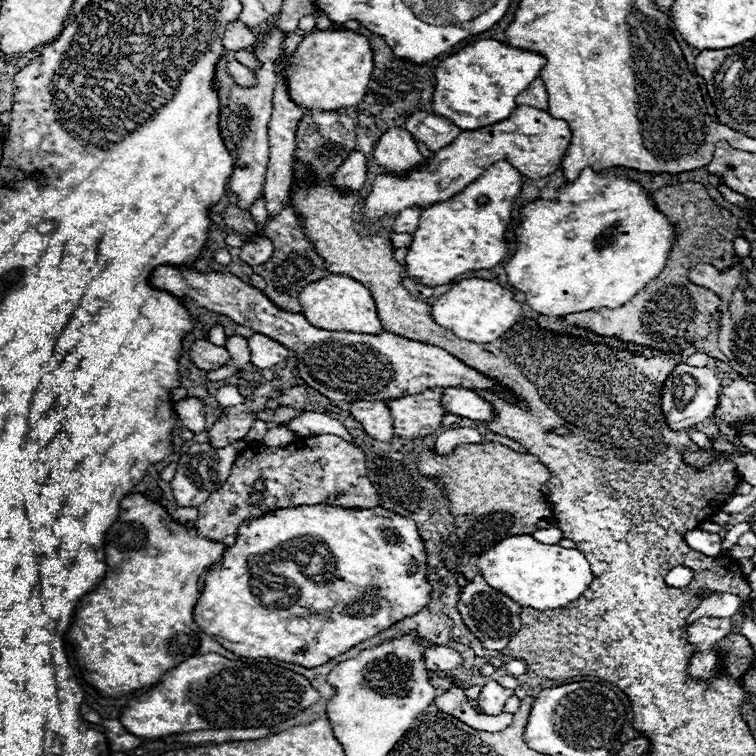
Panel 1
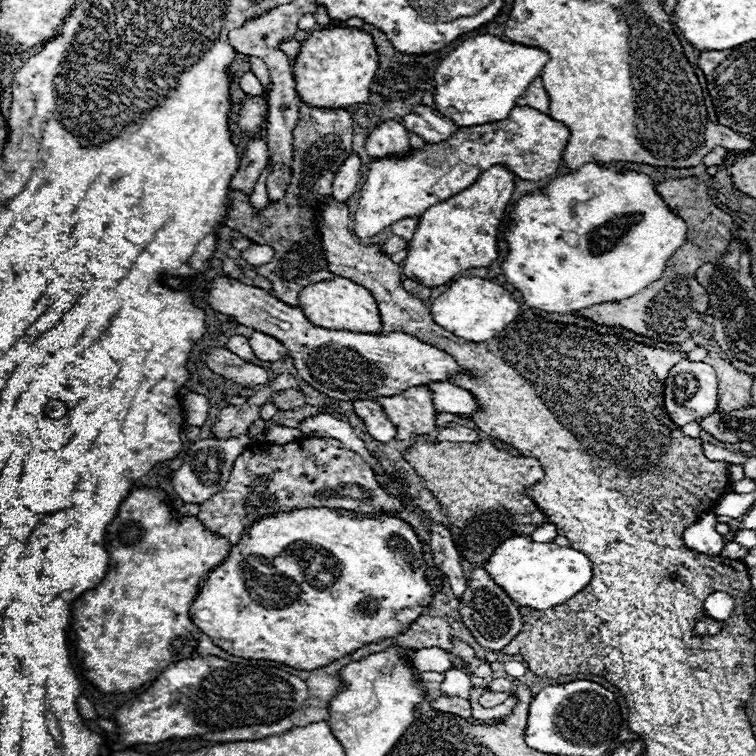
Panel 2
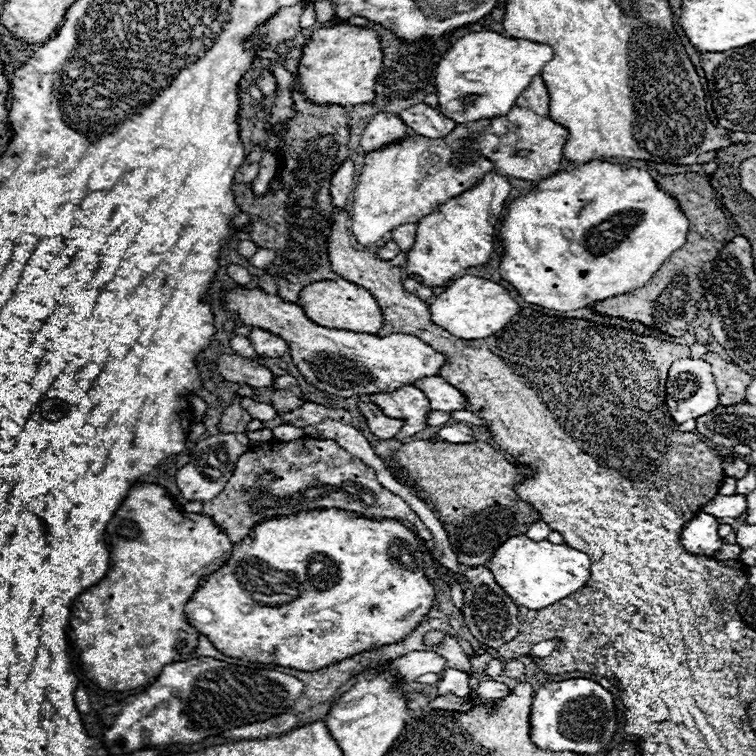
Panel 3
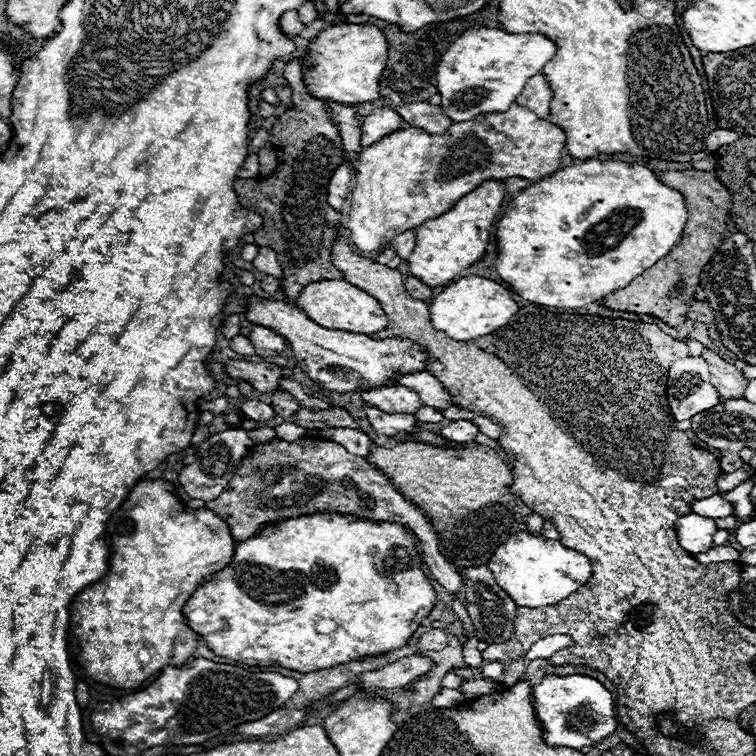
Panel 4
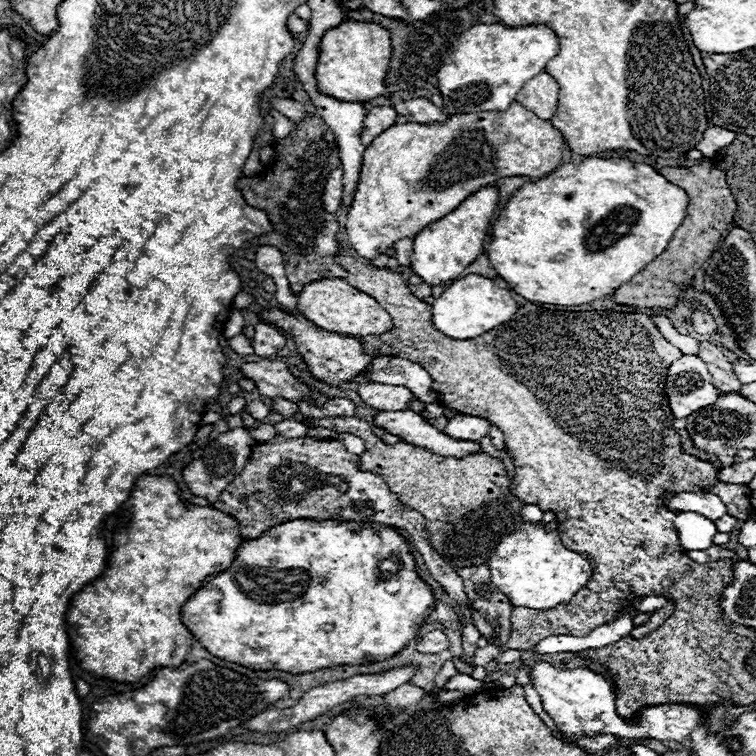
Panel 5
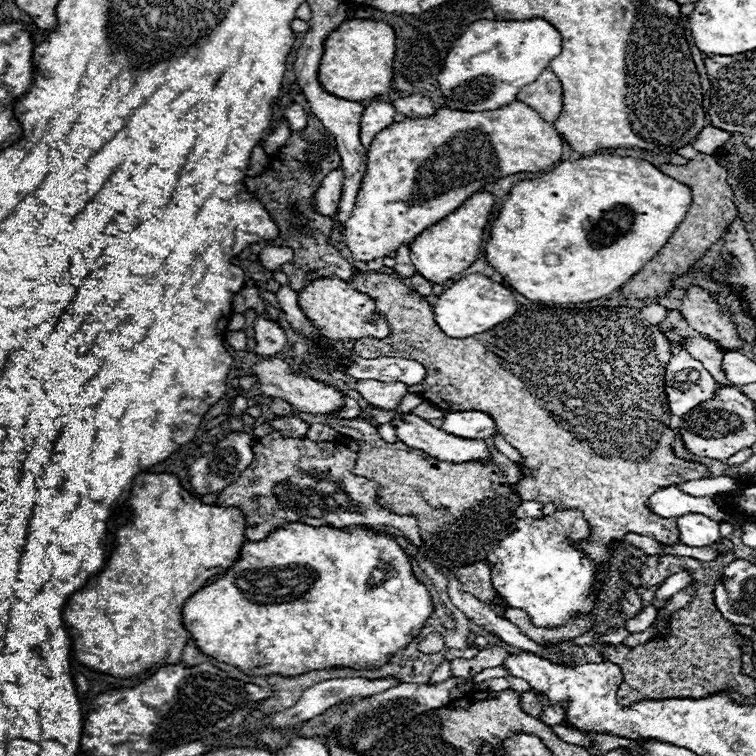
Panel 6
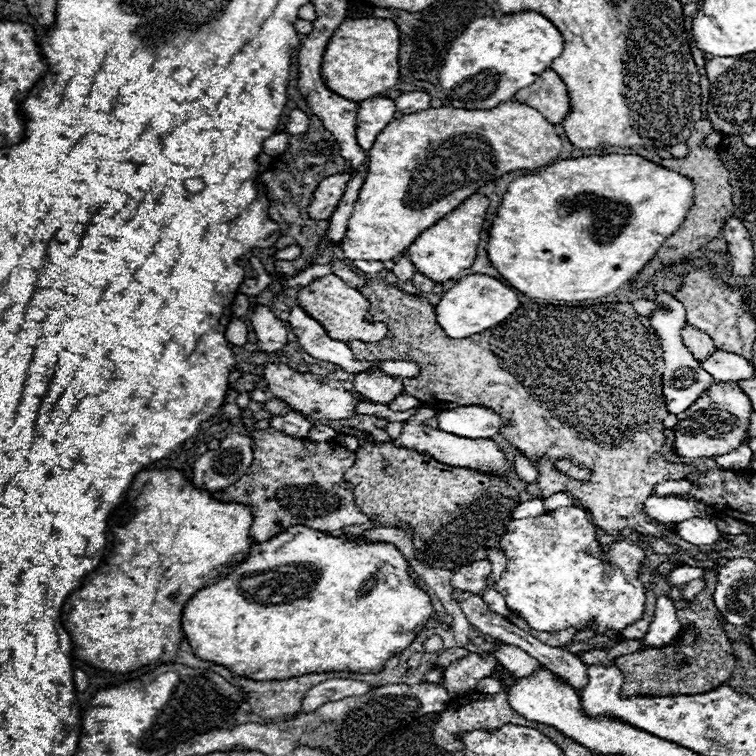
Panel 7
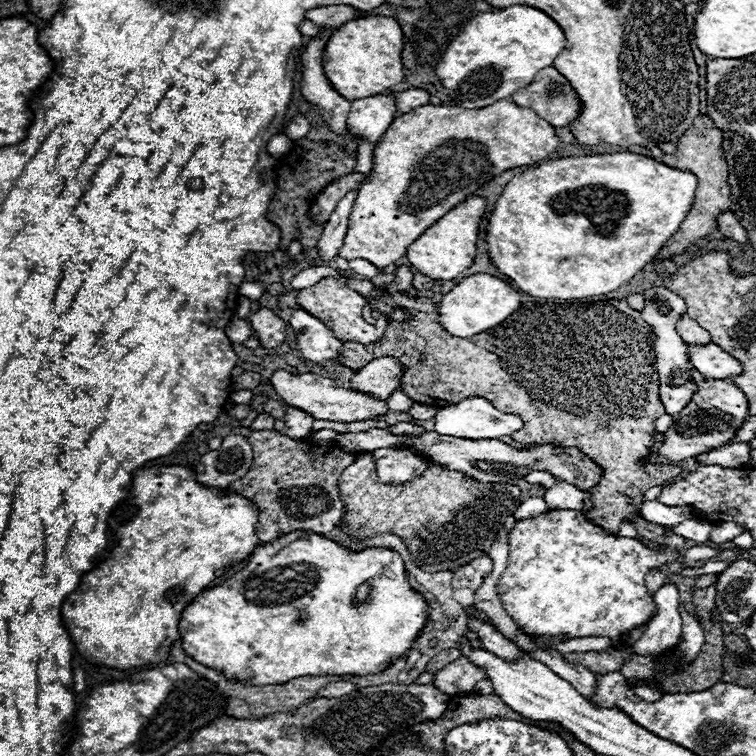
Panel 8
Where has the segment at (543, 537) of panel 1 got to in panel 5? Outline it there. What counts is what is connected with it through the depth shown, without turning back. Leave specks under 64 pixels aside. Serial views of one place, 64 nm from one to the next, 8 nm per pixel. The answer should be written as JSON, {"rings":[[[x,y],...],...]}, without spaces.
{"rings":[[[526,504],[524,508],[522,508],[522,518],[526,520],[526,522],[532,522],[532,524],[538,524],[538,522],[542,522],[542,510],[538,510],[538,506],[534,506],[534,504]]]}

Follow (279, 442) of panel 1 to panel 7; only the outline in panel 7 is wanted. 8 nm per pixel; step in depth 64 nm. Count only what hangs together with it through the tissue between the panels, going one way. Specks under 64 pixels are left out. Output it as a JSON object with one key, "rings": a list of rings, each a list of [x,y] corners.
{"rings":[[[292,410],[292,412],[288,412],[288,416],[272,418],[270,426],[286,436],[292,436],[292,438],[306,438],[312,428],[312,422],[308,422],[306,416],[302,416],[300,412]]]}

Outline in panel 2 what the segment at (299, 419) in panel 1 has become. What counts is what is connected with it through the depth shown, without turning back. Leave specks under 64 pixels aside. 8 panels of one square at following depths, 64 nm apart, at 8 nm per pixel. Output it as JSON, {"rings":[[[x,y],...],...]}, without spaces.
{"rings":[[[318,414],[318,416],[310,416],[308,420],[302,420],[298,426],[300,434],[304,438],[338,438],[346,448],[354,450],[356,454],[360,454],[362,458],[368,460],[368,464],[372,464],[372,468],[376,468],[376,472],[382,472],[382,466],[376,466],[376,460],[370,456],[368,448],[364,446],[364,442],[354,434],[354,428],[348,422],[342,422],[330,414]]]}

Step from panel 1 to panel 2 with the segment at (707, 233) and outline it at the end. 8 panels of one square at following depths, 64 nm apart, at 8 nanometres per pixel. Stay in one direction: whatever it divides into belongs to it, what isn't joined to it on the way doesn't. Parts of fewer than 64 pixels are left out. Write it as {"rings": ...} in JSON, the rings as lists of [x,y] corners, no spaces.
{"rings":[[[696,178],[664,180],[662,184],[656,186],[656,192],[672,208],[672,212],[676,212],[688,224],[688,236],[684,240],[684,246],[680,246],[672,254],[660,280],[648,284],[648,288],[644,288],[636,296],[614,302],[614,304],[612,302],[596,304],[576,312],[576,316],[584,316],[600,326],[618,326],[638,336],[654,338],[658,342],[682,344],[696,330],[704,328],[704,318],[710,308],[708,292],[694,278],[698,262],[718,262],[724,256],[724,252],[728,250],[728,244],[734,238],[732,236],[734,220],[730,214],[714,206],[706,184]]]}

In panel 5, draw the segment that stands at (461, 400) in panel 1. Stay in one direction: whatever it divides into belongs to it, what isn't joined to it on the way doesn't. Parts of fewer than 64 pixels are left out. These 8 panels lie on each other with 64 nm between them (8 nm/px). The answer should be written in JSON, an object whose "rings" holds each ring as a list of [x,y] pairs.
{"rings":[[[380,358],[374,362],[374,372],[370,378],[382,384],[406,386],[424,404],[440,404],[438,392],[432,388],[432,376],[416,362],[404,358]]]}

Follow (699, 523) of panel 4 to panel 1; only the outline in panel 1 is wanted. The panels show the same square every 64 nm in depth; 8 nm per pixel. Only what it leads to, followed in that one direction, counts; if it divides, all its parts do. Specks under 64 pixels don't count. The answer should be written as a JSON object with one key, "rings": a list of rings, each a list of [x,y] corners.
{"rings":[[[700,528],[688,532],[684,536],[684,540],[692,550],[696,550],[704,556],[718,556],[720,548],[722,548],[722,540],[720,540],[718,534],[710,534],[710,532],[704,532]]]}

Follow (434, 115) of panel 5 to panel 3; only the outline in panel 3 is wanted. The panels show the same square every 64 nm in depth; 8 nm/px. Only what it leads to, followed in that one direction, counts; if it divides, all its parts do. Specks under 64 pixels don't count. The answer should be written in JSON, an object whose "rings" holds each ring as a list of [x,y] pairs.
{"rings":[[[416,104],[416,106],[412,106],[412,108],[408,108],[408,110],[402,110],[398,116],[402,118],[402,122],[408,126],[408,128],[412,128],[418,136],[428,136],[428,138],[442,138],[442,136],[446,136],[448,132],[452,132],[452,128],[456,126],[450,118],[444,118],[438,110],[434,110],[438,116],[436,116],[436,122],[444,122],[444,128],[436,128],[434,124],[432,124],[432,120],[424,114],[426,110],[432,110],[428,104]]]}

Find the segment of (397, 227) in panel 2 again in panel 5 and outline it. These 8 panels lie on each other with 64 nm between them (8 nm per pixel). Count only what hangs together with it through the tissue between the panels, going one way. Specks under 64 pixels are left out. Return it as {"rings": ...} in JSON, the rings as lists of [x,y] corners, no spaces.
{"rings":[[[404,238],[404,240],[398,240],[398,242],[394,244],[394,252],[396,252],[396,258],[398,258],[400,266],[410,268],[410,254],[412,254],[412,246],[414,246],[414,240],[412,240],[412,238]]]}

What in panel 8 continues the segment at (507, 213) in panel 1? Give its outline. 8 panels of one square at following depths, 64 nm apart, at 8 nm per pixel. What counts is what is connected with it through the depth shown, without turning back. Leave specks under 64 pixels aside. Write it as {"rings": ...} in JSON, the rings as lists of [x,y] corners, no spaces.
{"rings":[[[470,196],[468,200],[460,202],[452,212],[444,214],[432,228],[428,228],[416,242],[410,244],[406,258],[408,262],[424,276],[432,280],[454,280],[460,272],[470,268],[476,258],[476,240],[478,240],[478,226],[486,212],[486,198]]]}

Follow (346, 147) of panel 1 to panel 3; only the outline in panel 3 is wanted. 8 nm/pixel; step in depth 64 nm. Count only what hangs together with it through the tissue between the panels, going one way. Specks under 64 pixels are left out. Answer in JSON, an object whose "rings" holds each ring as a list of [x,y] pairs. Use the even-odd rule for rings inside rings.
{"rings":[[[300,88],[294,90],[294,110],[302,114],[302,126],[288,126],[284,138],[284,188],[278,194],[266,192],[264,198],[254,198],[250,184],[234,184],[236,206],[248,214],[250,224],[240,230],[250,234],[256,246],[276,252],[276,262],[266,268],[274,276],[278,296],[288,302],[298,302],[304,286],[328,276],[336,276],[328,262],[328,228],[334,210],[330,196],[330,180],[340,166],[340,132],[350,138],[350,116],[342,106],[316,106],[304,98]],[[278,210],[278,212],[276,212]]]}

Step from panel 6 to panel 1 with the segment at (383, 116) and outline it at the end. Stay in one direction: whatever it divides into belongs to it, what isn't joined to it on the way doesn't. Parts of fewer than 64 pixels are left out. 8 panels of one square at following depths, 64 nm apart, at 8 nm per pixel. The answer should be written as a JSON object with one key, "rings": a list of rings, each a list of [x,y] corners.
{"rings":[[[390,128],[386,134],[382,134],[374,150],[374,160],[396,176],[406,176],[412,172],[412,168],[422,168],[426,164],[414,138],[402,128]]]}

